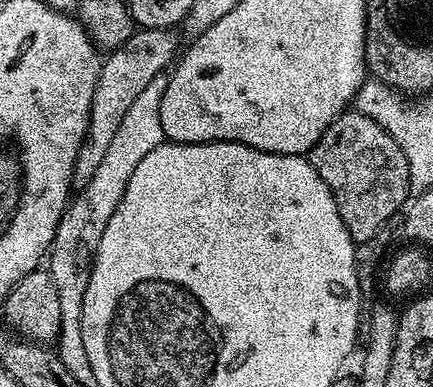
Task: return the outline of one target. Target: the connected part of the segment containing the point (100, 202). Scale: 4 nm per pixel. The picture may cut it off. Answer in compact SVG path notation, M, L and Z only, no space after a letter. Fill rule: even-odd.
M161 74L154 78L134 98L130 110L122 114L122 126L118 126L118 134L110 141L106 149L106 158L102 158L102 166L98 166L94 178L82 189L82 194L71 201L64 209L58 222L58 230L52 239L52 247L46 257L50 267L54 286L58 290L58 307L62 310L62 326L60 335L54 344L54 351L60 357L62 366L84 364L90 362L86 356L86 346L82 346L82 298L86 298L86 286L92 273L92 260L98 250L98 242L102 242L102 234L106 231L106 222L110 222L110 214L118 210L118 202L122 202L122 194L126 194L126 182L134 175L134 170L150 150L165 143L162 130L162 94L166 90L168 76Z

